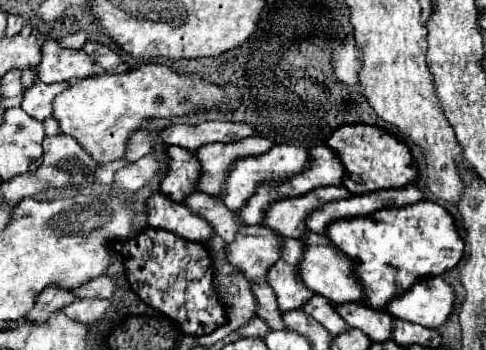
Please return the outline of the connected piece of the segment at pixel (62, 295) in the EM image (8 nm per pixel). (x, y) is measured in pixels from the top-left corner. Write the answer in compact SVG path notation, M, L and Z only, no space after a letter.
M53 284L39 294L39 300L35 302L35 308L29 312L29 316L25 316L25 320L31 320L31 322L47 320L55 310L61 310L61 308L73 304L75 298L77 296L69 288L61 288L61 286Z

